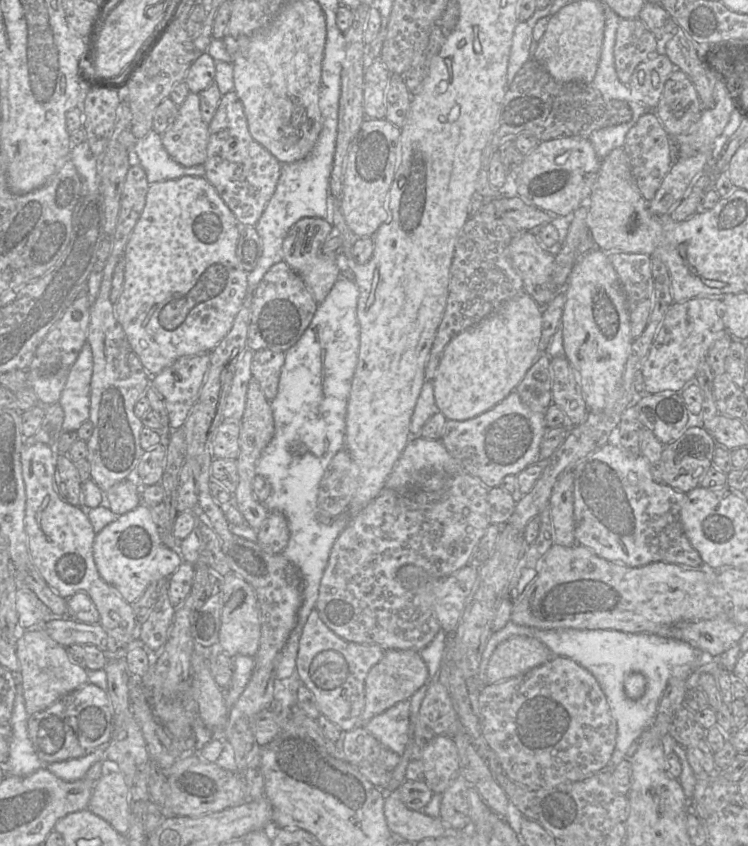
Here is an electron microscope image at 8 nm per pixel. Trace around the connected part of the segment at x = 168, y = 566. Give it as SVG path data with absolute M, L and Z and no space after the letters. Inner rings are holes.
M144 504L118 516L96 534L93 556L101 578L130 604L144 594L151 582L159 578L169 578L184 561L181 554L172 551L162 542L159 528Z

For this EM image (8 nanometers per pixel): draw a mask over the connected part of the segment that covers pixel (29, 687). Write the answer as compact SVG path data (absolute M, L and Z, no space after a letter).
M43 626L20 632L14 645L20 663L25 708L29 716L47 709L65 695L88 683L88 670L73 663L67 648L55 642Z

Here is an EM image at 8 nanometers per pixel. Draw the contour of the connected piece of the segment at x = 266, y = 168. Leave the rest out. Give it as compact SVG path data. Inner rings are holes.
M235 91L222 96L208 130L205 177L241 225L255 226L275 191L282 164L251 137L244 107Z

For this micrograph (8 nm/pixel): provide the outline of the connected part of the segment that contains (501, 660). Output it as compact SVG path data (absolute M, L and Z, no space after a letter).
M514 636L500 643L492 653L486 671L487 684L519 676L553 657L539 640Z

